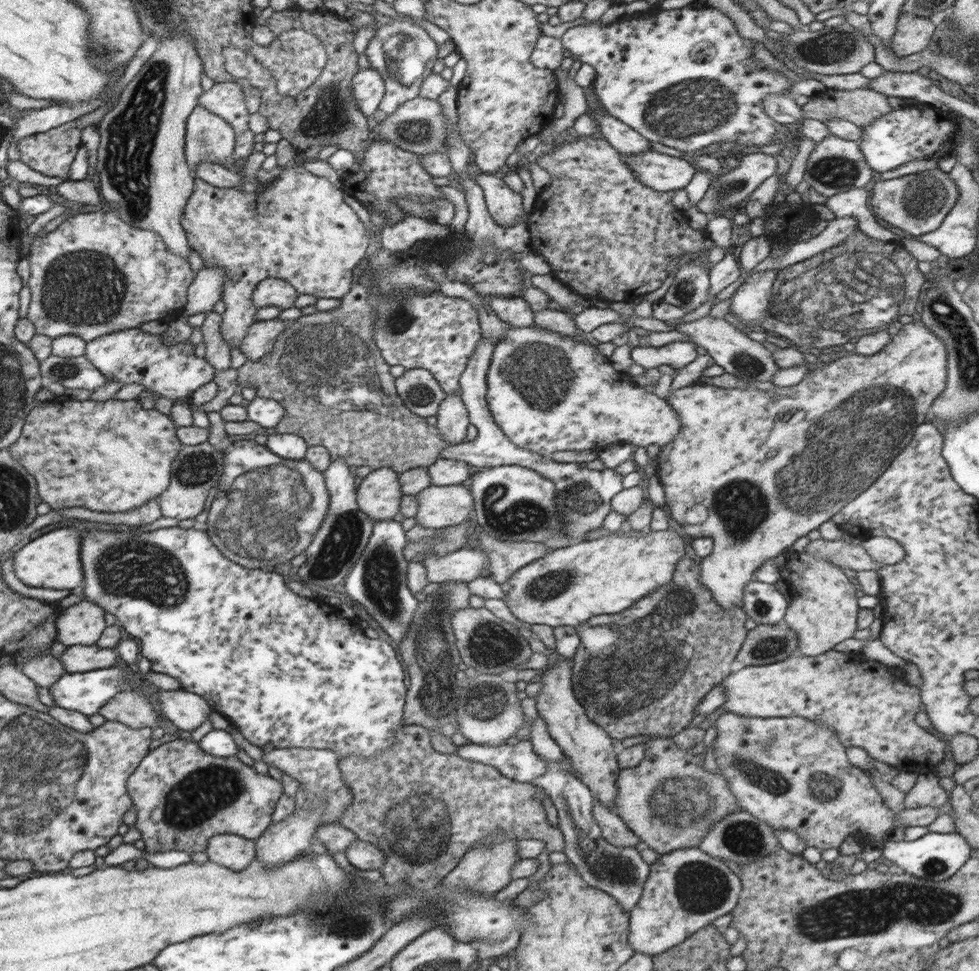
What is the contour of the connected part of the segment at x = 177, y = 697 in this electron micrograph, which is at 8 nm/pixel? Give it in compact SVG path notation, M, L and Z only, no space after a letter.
M160 690L158 700L168 720L188 732L200 728L213 711L205 698L184 690Z

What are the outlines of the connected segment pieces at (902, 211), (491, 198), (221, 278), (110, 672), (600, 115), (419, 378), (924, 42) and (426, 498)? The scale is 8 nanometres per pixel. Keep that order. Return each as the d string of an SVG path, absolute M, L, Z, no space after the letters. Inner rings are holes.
M902 177L893 180L880 180L874 184L869 200L872 205L871 210L876 217L878 216L880 220L886 220L888 224L908 232L913 237L936 230L947 212L954 206L960 192L958 187L954 185L952 178L948 178L948 182L944 182L946 204L940 208L940 212L930 214L930 220L928 220L928 216L918 220L918 218L912 218L908 214L906 206L902 204L906 188L908 186L902 186Z
M475 170L473 177L482 188L487 209L496 224L513 226L515 220L523 216L522 195L512 191L501 175Z
M206 266L195 273L192 284L189 286L188 301L184 314L209 313L216 302L221 300L223 286L227 277L222 267Z
M115 666L91 672L65 673L48 689L56 706L90 717L125 691L126 679L124 672Z
M600 106L592 110L597 125L598 135L606 139L621 154L642 154L650 150L650 141L646 140L631 126L610 116Z
M423 368L406 369L400 378L395 378L395 391L407 409L425 419L437 414L442 400L447 396L432 373Z
M901 11L892 37L891 50L900 58L924 51L930 46L935 26L936 19Z
M454 484L450 486L434 486L416 494L418 497L418 512L416 522L422 528L442 529L450 526L457 526L473 518L475 500L468 484Z

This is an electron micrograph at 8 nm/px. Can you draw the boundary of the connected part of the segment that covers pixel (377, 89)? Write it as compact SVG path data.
M373 68L358 71L352 79L353 95L365 115L375 115L385 93L385 82Z

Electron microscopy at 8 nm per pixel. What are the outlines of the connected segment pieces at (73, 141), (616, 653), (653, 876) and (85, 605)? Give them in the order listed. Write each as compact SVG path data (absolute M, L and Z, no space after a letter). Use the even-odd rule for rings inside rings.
M74 121L24 137L18 143L20 159L32 170L44 176L59 176L62 182L70 181L69 168L74 154L80 148L80 130Z
M684 558L677 562L673 577L670 582L659 586L651 593L643 596L638 602L635 602L630 608L618 614L601 615L596 618L589 618L586 621L586 626L589 628L584 630L581 644L576 649L576 652L571 657L572 660L572 676L571 683L574 696L577 701L585 708L585 713L590 719L590 722L595 722L600 725L608 735L616 740L623 741L630 736L640 736L640 734L664 734L664 736L673 737L678 734L683 728L686 728L691 719L695 717L695 708L701 703L701 699L706 696L706 693L718 684L721 684L727 675L731 673L731 663L736 659L738 651L743 647L748 631L744 628L744 622L748 618L742 606L732 607L729 611L723 611L722 605L713 597L711 590L708 590L699 579L701 568L699 563L692 559ZM664 710L670 710L670 714L682 716L683 720L664 720Z
M697 847L680 848L650 864L642 898L629 915L629 944L636 953L660 954L680 945L700 929L730 913L738 903L742 882L726 863Z
M86 598L62 609L56 622L57 640L67 647L96 645L104 633L104 610Z

